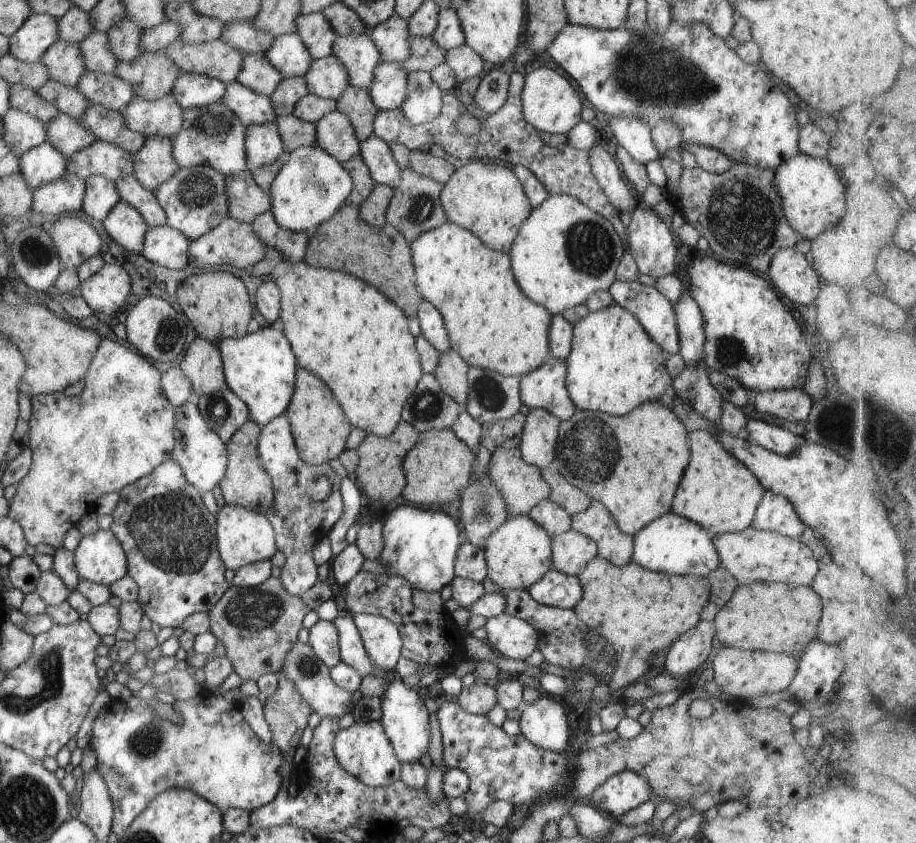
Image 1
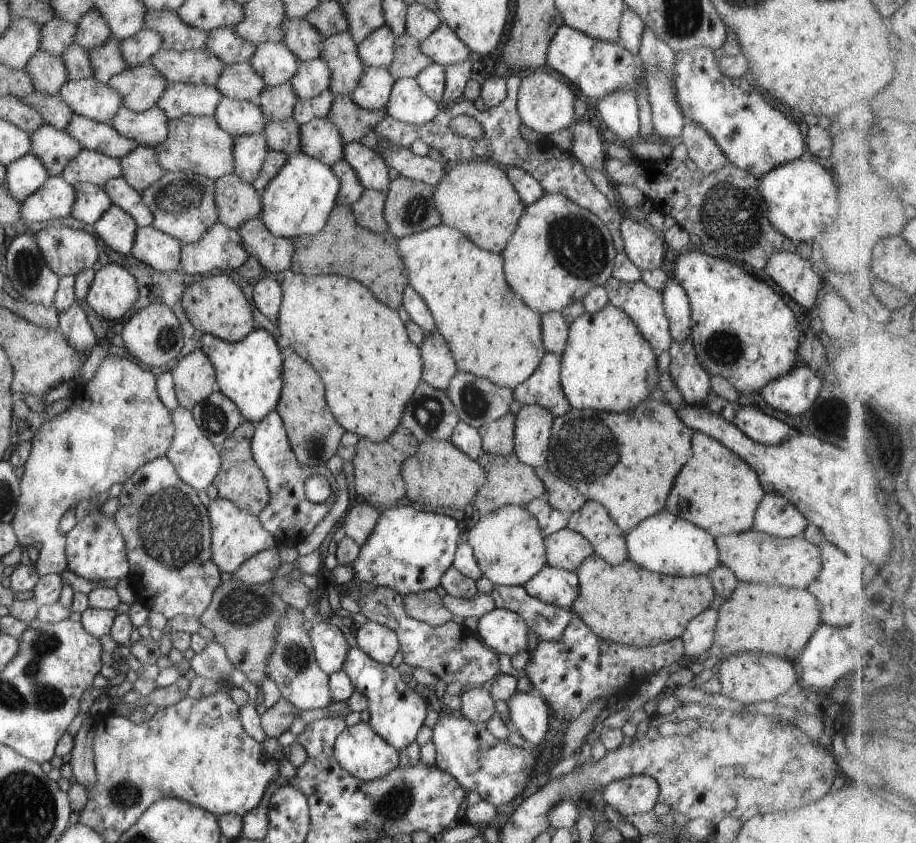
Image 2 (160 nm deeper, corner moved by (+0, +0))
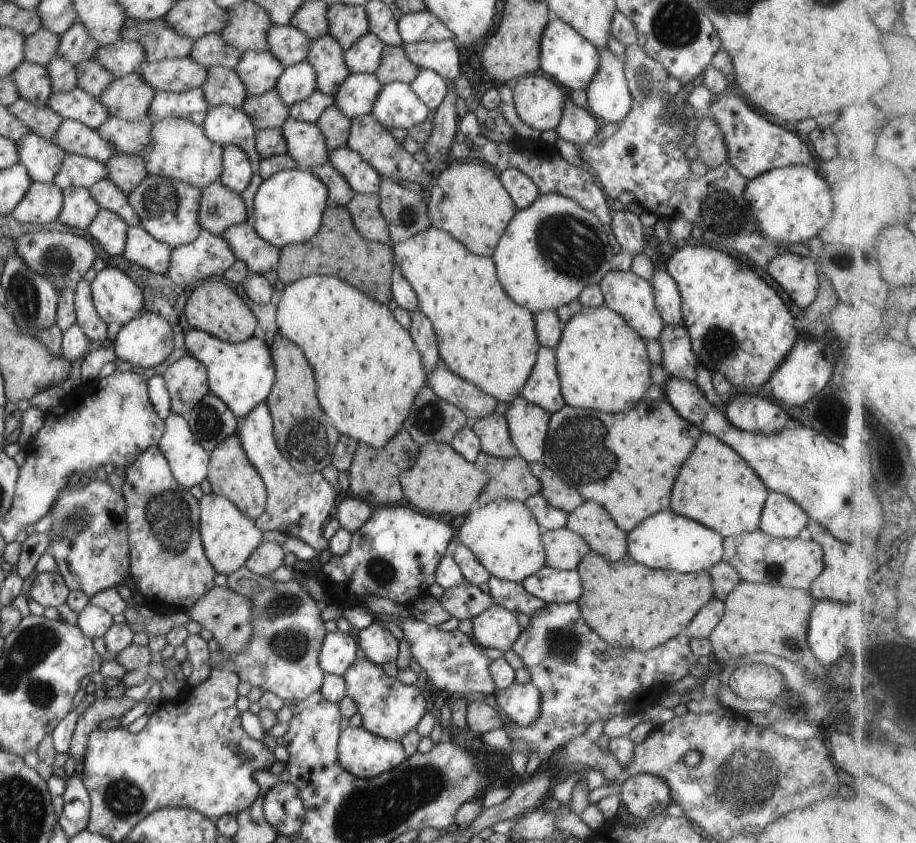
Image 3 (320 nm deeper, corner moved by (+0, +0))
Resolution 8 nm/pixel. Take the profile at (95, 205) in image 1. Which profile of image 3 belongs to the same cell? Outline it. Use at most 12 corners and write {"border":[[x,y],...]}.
{"border":[[84,187],[62,191],[57,222],[86,228],[101,209]]}

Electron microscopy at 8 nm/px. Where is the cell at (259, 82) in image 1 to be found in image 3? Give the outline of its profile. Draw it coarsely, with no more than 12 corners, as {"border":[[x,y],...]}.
{"border":[[207,68],[201,91],[209,107],[240,109],[248,96],[237,72]]}

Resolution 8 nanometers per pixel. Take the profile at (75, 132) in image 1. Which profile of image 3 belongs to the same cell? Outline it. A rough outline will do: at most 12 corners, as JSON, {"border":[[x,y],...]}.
{"border":[[28,133],[17,141],[18,160],[32,183],[52,183],[67,155]]}

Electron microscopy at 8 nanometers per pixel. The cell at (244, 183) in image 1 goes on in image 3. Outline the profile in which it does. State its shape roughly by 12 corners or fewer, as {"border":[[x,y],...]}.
{"border":[[219,180],[201,189],[199,223],[220,236],[246,219],[242,197]]}

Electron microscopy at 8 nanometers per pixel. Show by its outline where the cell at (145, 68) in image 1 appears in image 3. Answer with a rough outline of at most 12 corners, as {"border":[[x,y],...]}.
{"border":[[136,72],[114,79],[97,99],[110,116],[147,117],[156,93]]}

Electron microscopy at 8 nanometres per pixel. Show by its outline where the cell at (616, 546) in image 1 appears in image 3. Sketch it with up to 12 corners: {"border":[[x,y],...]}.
{"border":[[584,501],[567,527],[591,550],[616,562],[627,532],[597,502]]}

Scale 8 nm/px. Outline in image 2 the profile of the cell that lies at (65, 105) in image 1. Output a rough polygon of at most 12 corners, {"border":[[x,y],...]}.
{"border":[[34,90],[23,100],[45,124],[65,130],[74,110],[58,94]]}

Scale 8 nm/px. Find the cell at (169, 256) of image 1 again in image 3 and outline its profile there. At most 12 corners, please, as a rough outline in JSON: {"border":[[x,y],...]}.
{"border":[[128,227],[122,256],[164,274],[173,247]]}

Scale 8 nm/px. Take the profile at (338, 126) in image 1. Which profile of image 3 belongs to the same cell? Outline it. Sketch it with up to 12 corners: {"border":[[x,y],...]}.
{"border":[[289,116],[280,130],[301,168],[329,162],[316,123]]}

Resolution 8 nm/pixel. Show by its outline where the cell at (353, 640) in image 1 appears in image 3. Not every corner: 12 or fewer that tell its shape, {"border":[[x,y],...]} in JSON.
{"border":[[357,658],[343,677],[362,727],[400,741],[427,710],[404,685]]}

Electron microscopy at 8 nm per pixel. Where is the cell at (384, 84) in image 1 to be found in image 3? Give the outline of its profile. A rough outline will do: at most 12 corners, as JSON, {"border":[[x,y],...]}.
{"border":[[352,73],[337,88],[335,105],[349,119],[367,115],[383,84]]}

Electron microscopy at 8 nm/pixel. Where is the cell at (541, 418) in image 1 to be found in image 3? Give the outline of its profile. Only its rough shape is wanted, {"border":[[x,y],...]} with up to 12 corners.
{"border":[[520,396],[504,415],[519,456],[543,460],[550,415]]}

